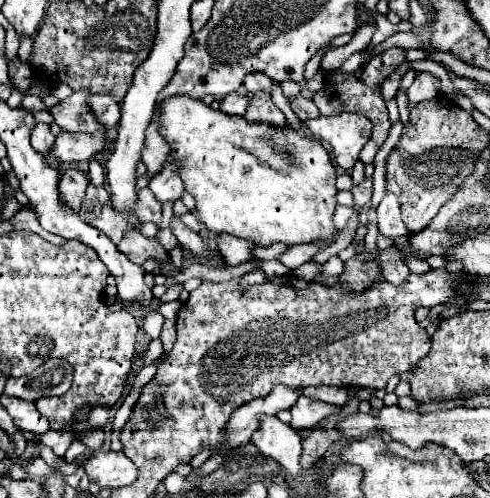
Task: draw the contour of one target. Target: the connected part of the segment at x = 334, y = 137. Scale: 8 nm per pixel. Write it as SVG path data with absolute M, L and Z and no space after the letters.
M341 113L335 117L307 119L309 131L331 143L335 149L335 161L339 167L351 171L359 161L363 145L371 137L371 121L361 113Z

